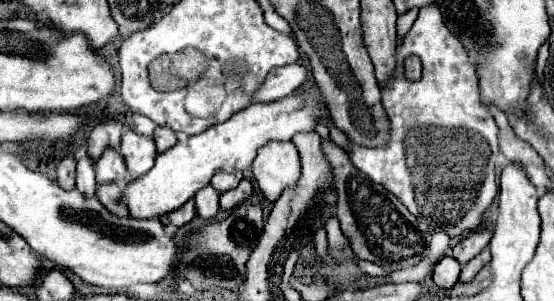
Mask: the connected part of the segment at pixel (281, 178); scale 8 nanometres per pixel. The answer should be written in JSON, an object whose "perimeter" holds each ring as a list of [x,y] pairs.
{"perimeter":[[[271,141],[271,145],[259,149],[253,161],[253,175],[263,197],[275,203],[283,189],[293,187],[301,175],[295,145],[291,141]]]}

